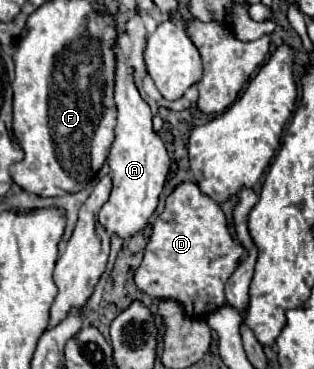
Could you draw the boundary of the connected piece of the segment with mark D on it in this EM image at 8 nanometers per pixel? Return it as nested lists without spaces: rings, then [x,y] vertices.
[[[184,181],[166,197],[164,211],[154,221],[152,235],[144,249],[144,259],[134,275],[134,283],[142,293],[146,293],[150,297],[178,301],[190,319],[202,321],[212,311],[216,311],[224,305],[224,285],[226,285],[228,277],[240,265],[242,257],[246,257],[246,255],[248,255],[248,249],[232,237],[226,215],[220,209],[220,205],[214,203],[210,197],[202,195],[196,183]]]

